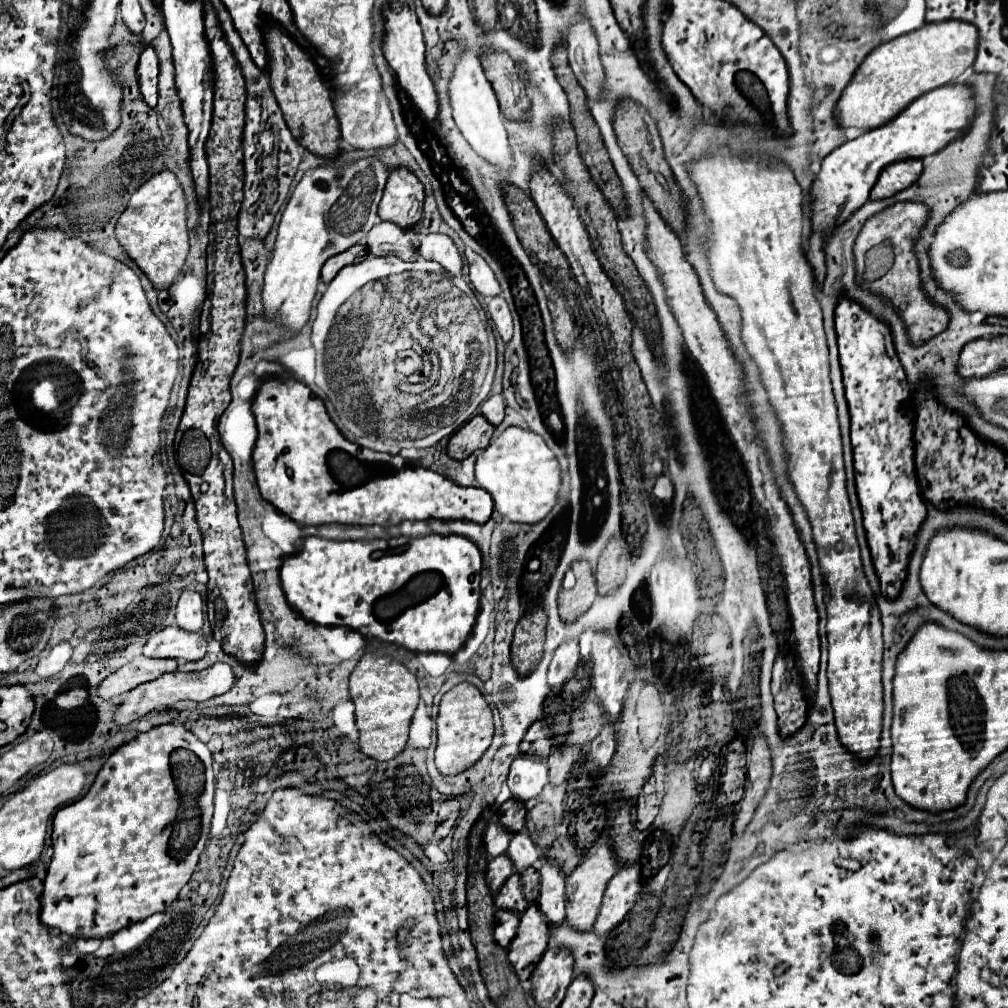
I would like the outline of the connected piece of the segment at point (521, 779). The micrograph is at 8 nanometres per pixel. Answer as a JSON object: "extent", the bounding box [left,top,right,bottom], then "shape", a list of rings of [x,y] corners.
{"extent":[507,754,549,802],"shape":[[[519,754],[509,770],[507,786],[515,800],[527,802],[533,796],[539,796],[543,786],[549,782],[547,764],[539,756]]]}

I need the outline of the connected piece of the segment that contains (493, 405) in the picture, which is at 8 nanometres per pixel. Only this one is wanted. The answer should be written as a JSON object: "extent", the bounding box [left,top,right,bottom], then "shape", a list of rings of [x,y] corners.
{"extent":[479,394,505,426],"shape":[[[493,394],[489,396],[481,406],[479,406],[479,412],[493,424],[493,426],[499,426],[503,416],[505,416],[505,400],[503,400],[503,394]]]}

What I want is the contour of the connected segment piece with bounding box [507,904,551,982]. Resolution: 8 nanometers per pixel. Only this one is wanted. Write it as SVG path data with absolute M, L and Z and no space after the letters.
M531 904L523 912L517 934L507 948L509 962L513 964L521 982L525 982L535 970L537 962L547 950L549 936L551 936L551 926L541 914L541 908L537 908L537 904Z

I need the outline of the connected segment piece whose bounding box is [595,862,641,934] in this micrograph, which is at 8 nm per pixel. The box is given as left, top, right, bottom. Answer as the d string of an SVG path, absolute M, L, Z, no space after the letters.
M627 862L619 866L615 876L611 878L603 904L599 910L599 916L595 920L595 930L597 934L609 932L613 926L617 926L627 912L633 908L637 894L641 890L641 868L637 862Z

